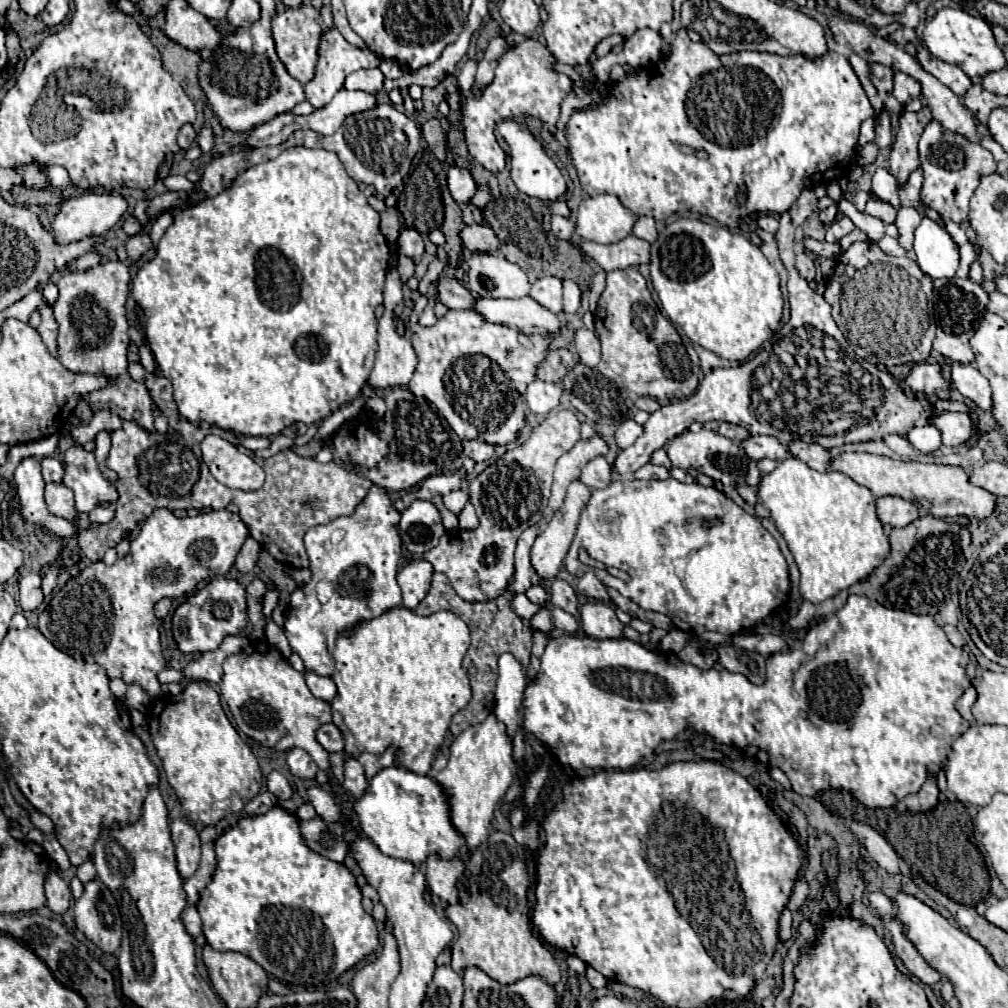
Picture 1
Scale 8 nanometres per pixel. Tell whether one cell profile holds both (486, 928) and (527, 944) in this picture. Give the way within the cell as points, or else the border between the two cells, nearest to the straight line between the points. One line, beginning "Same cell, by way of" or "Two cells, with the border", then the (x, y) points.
Same cell, by way of (515, 928)

